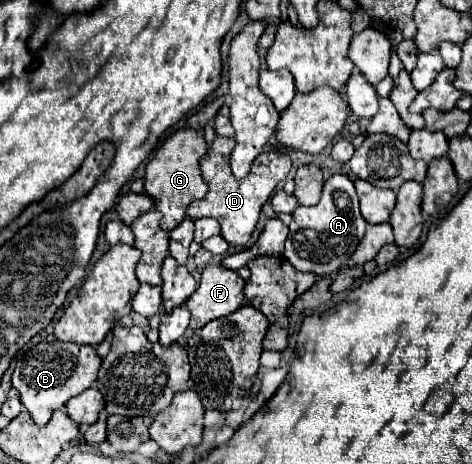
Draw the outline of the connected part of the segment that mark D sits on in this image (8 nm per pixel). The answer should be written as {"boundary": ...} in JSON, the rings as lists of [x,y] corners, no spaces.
{"boundary":[[[217,136],[213,140],[213,144],[209,146],[209,152],[201,160],[201,172],[203,172],[203,178],[205,178],[205,182],[209,186],[209,194],[203,200],[193,202],[193,206],[189,206],[187,212],[189,212],[189,216],[193,220],[205,218],[205,216],[215,218],[221,224],[221,236],[229,244],[245,246],[249,242],[253,230],[255,230],[261,206],[269,200],[275,186],[289,174],[291,160],[289,160],[287,154],[277,152],[277,150],[263,152],[255,160],[255,164],[251,168],[251,174],[247,178],[243,178],[243,180],[235,180],[233,174],[231,174],[231,168],[229,168],[229,154],[233,152],[233,146],[235,146],[233,138]]]}

